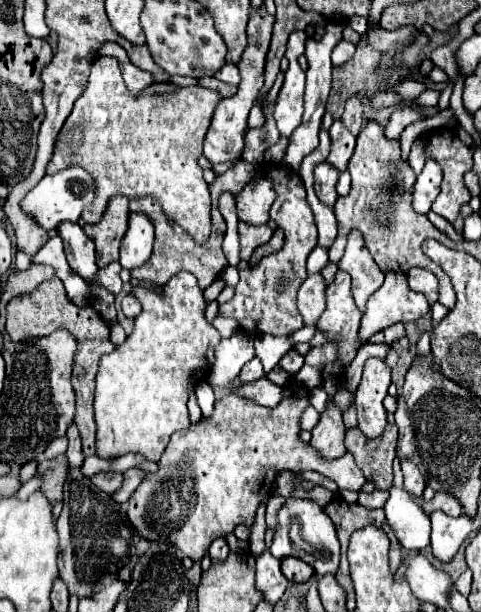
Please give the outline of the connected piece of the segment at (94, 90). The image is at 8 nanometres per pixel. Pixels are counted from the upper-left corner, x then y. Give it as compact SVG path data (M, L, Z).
M97 57L91 65L87 89L77 99L73 113L67 117L57 137L55 153L51 163L47 165L47 173L53 175L65 167L79 165L93 175L93 179L97 181L97 197L93 207L83 211L85 223L99 223L109 199L113 199L115 195L125 195L129 199L151 197L161 205L171 225L183 227L183 231L187 231L191 239L195 239L195 243L205 243L211 233L211 197L209 189L203 189L203 171L197 159L203 155L205 133L209 131L211 115L215 113L215 107L221 103L221 99L223 97L217 91L201 89L197 85L179 89L173 83L153 83L145 87L137 97L133 97L123 81L117 59Z

